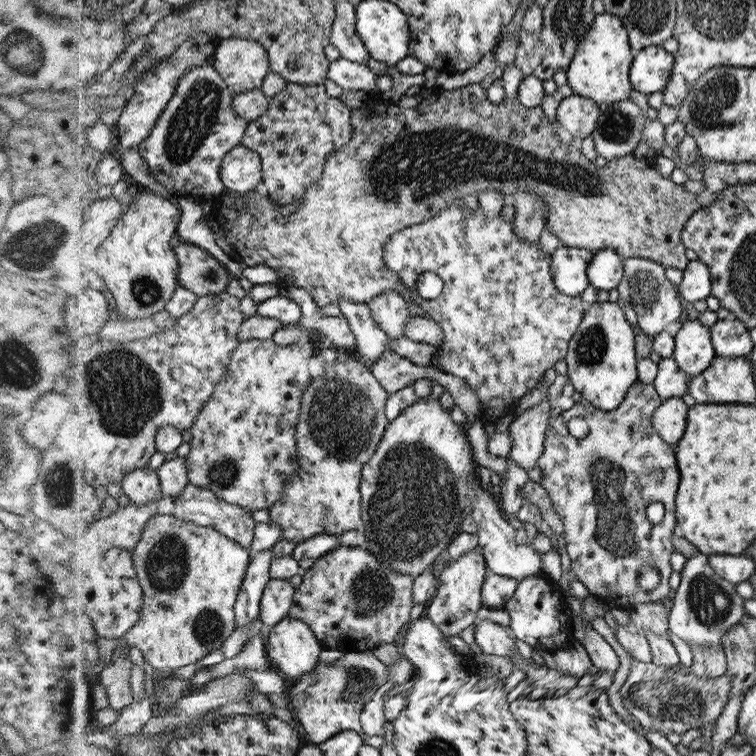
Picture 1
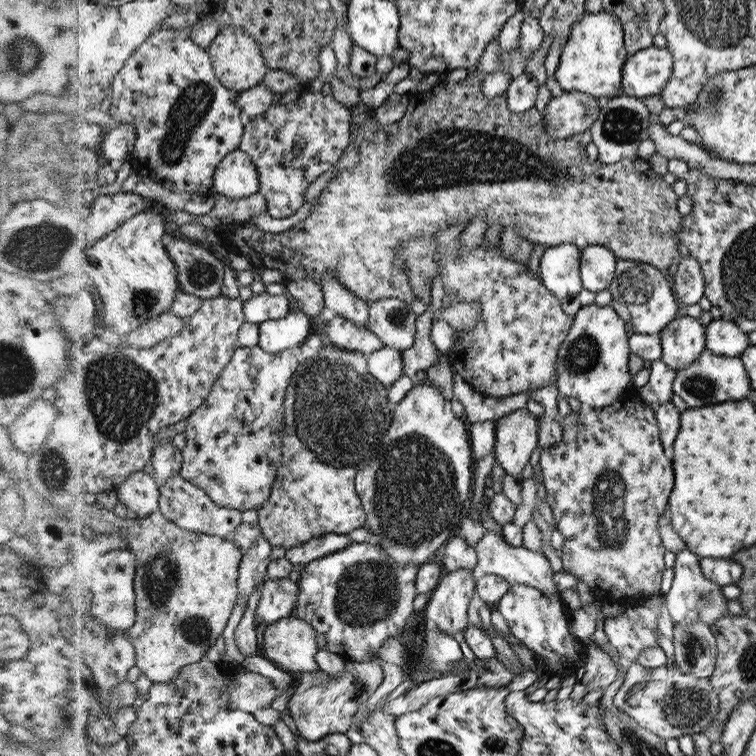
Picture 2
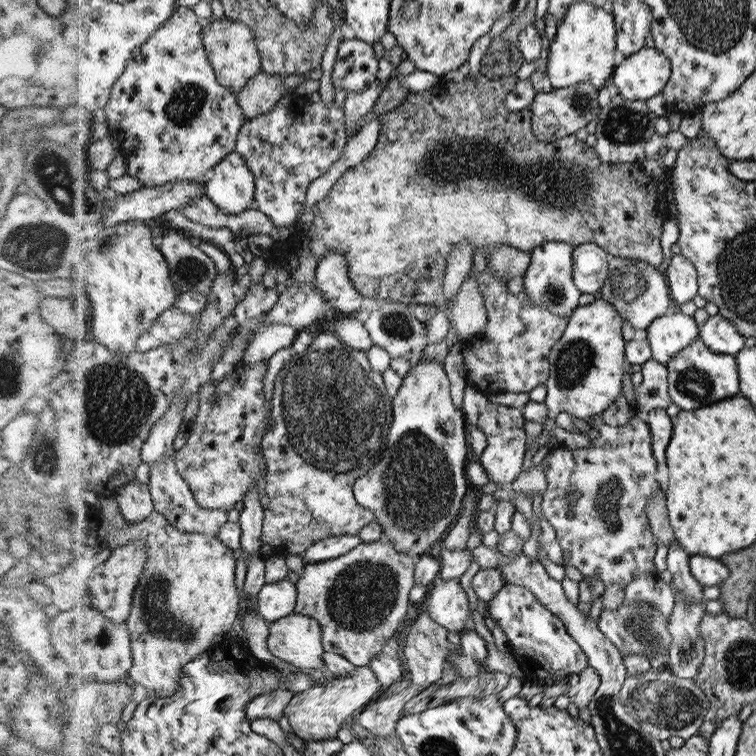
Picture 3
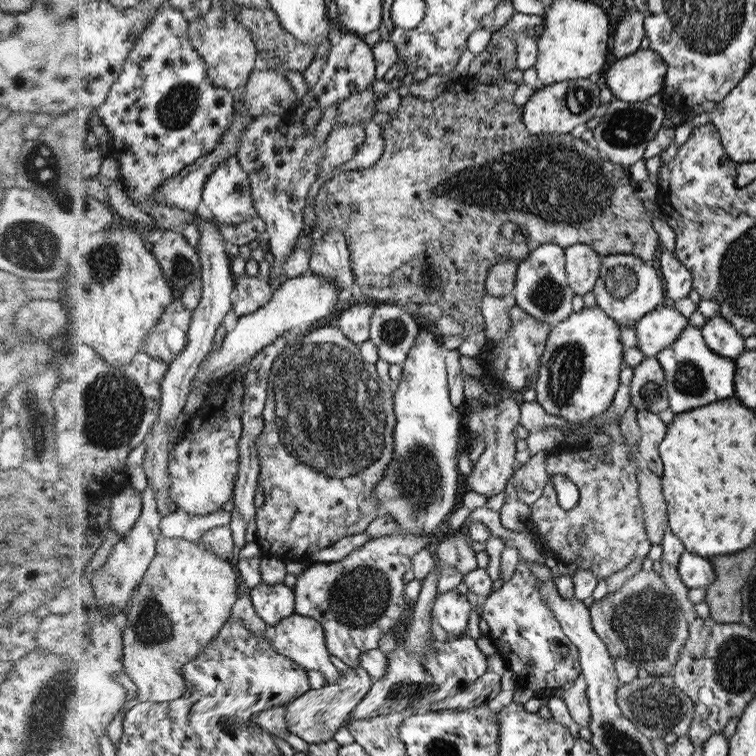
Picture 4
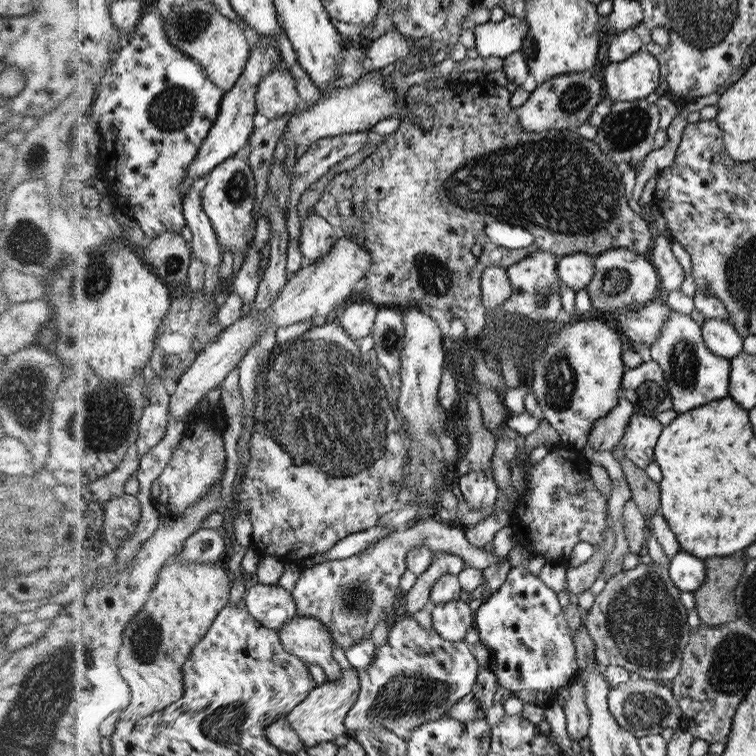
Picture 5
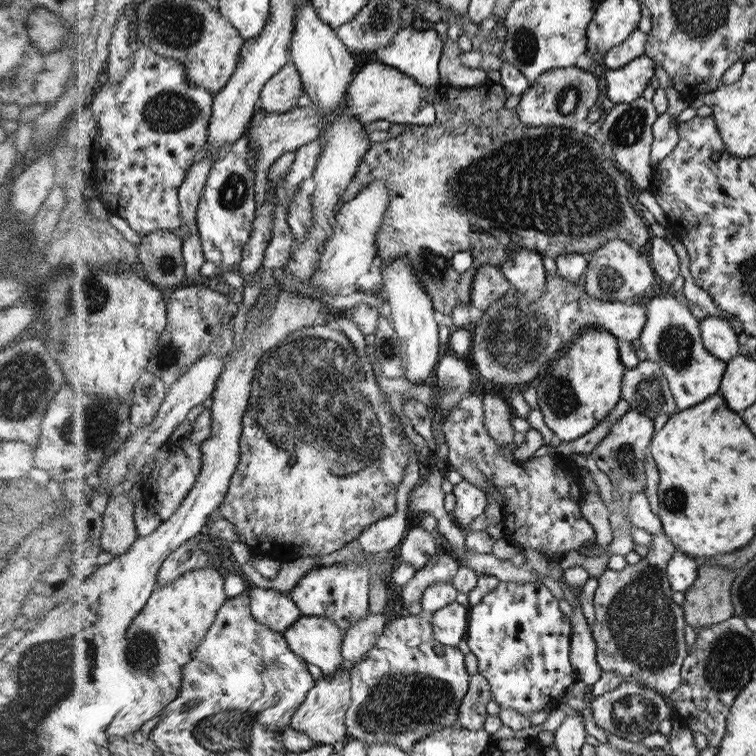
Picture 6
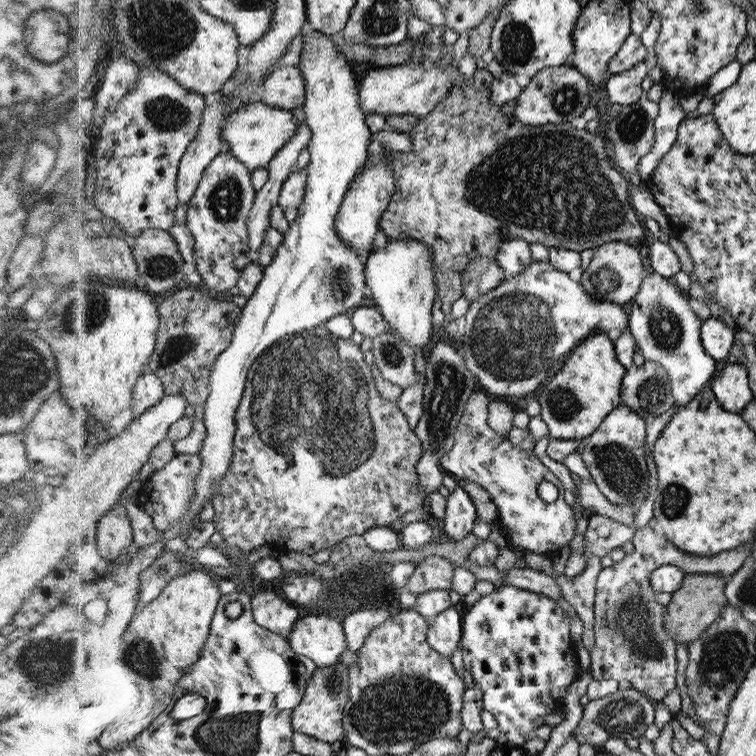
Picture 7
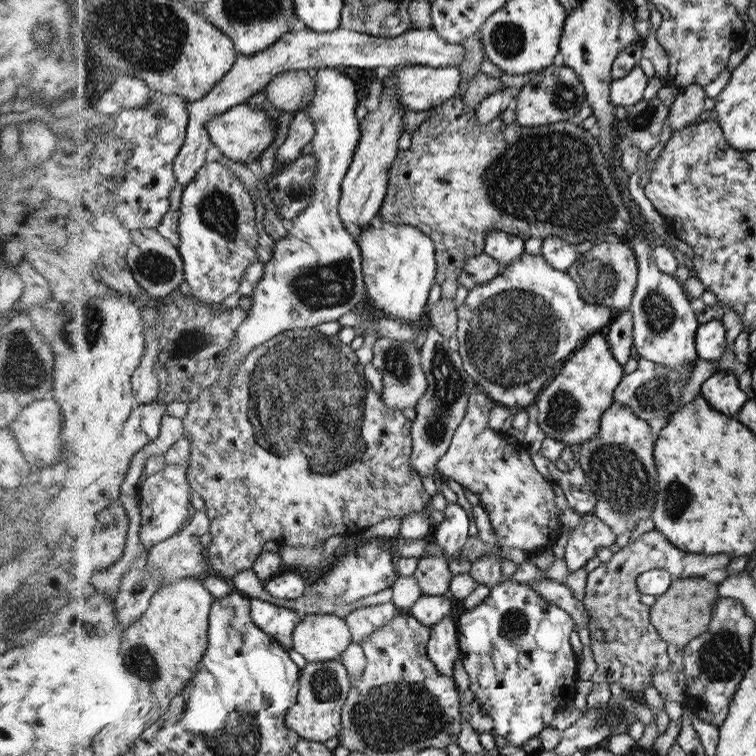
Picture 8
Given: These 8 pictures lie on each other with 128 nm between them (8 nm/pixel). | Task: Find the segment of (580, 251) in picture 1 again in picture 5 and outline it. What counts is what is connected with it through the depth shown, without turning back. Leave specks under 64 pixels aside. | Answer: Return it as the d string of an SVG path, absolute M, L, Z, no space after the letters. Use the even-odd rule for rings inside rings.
M548 251L534 252L521 262L508 267L507 273L512 285L511 298L515 302L516 313L544 323L560 318L562 304L556 284L556 255Z

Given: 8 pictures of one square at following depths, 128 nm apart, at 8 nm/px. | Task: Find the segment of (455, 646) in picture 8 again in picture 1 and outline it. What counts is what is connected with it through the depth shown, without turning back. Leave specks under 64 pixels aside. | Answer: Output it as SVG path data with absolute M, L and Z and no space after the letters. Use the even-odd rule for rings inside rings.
M475 548L458 560L451 561L438 576L439 585L434 597L427 603L425 617L442 630L442 635L460 635L463 630L476 624L476 613L484 605L481 588L486 578L484 577L486 568L486 561L481 555L481 550Z

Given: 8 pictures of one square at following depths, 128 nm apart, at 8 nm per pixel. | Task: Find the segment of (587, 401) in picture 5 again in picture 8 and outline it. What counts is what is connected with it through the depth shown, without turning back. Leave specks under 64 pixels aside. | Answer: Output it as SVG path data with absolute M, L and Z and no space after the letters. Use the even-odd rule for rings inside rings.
M596 332L583 344L565 367L551 380L549 387L541 392L536 401L539 415L537 422L548 438L563 442L567 446L589 442L601 430L601 416L612 405L612 394L620 386L624 376L618 360L610 352L604 333Z

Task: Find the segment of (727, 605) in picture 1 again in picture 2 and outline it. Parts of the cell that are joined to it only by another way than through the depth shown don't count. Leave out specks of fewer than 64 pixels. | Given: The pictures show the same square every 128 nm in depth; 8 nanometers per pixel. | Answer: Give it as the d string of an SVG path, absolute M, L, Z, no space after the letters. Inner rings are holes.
M681 550L675 554L675 563L673 566L674 580L670 591L665 596L666 607L672 618L674 626L690 626L694 622L702 622L706 626L716 624L720 618L730 616L727 609L728 600L722 595L722 586L708 580L701 571L699 556L694 552Z

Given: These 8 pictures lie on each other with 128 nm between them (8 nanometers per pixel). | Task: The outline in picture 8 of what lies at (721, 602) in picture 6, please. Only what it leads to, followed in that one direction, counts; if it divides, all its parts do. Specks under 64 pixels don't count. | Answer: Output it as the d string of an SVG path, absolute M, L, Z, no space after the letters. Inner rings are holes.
M703 576L676 578L668 587L668 592L656 598L650 610L650 623L668 646L683 650L694 638L706 633L712 623L714 604L720 598L717 586L714 582L706 581Z

